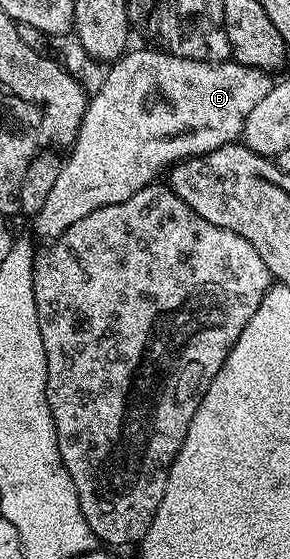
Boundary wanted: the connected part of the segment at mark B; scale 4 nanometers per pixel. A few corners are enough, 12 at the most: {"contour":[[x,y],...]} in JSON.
{"contour":[[133,50],[108,67],[38,239],[237,142],[274,79]]}

